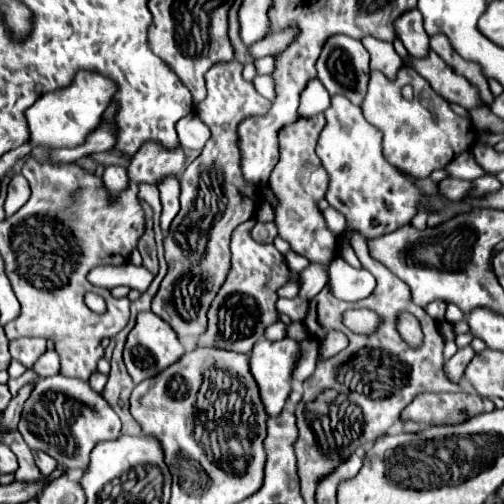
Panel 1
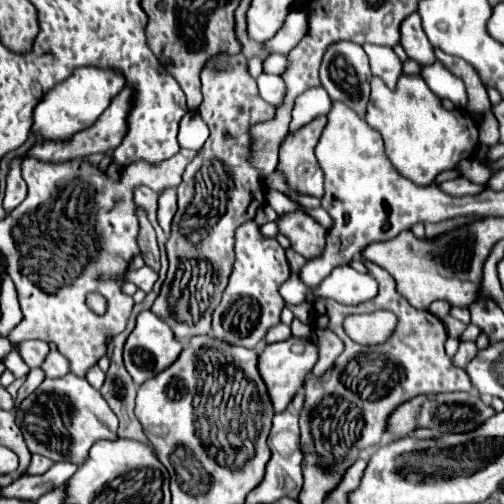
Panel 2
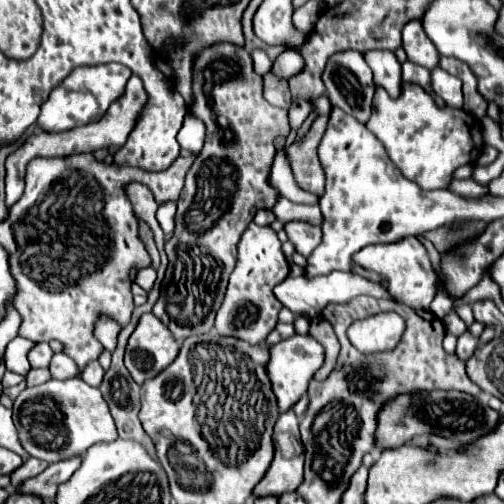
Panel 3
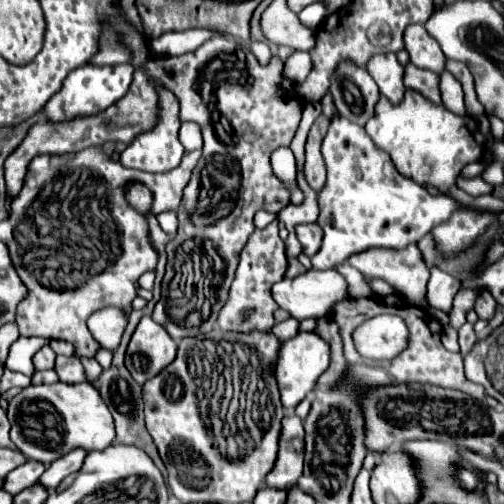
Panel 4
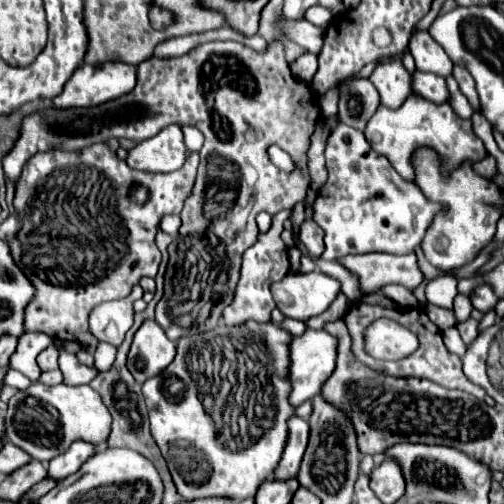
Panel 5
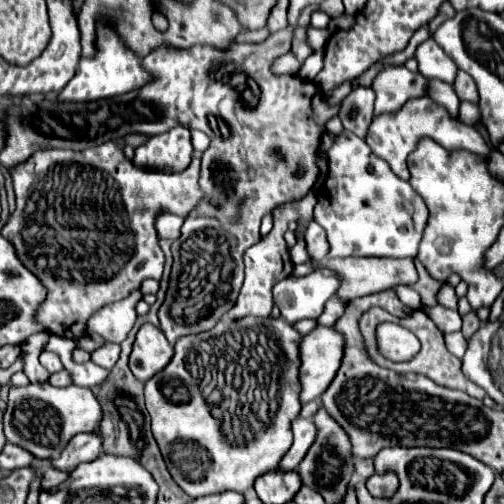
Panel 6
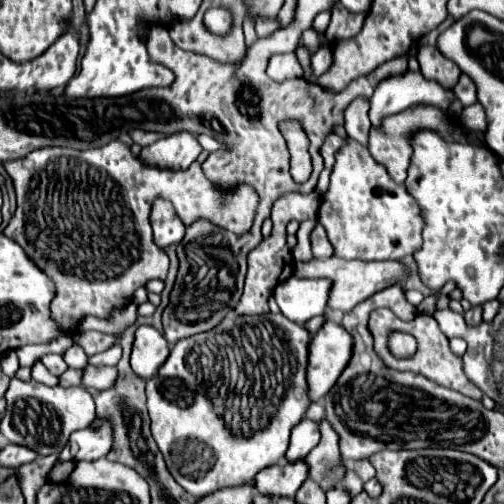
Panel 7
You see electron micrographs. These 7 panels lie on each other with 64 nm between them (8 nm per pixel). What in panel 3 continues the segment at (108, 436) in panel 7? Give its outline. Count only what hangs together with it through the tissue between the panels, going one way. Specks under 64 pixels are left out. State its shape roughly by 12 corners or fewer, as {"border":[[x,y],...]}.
{"border":[[80,456],[54,462],[20,492],[52,498],[80,468]]}

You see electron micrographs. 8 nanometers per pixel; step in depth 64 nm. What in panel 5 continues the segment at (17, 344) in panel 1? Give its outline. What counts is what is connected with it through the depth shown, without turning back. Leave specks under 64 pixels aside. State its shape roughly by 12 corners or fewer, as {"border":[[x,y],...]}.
{"border":[[48,346],[38,354],[42,370],[58,368],[58,350]]}

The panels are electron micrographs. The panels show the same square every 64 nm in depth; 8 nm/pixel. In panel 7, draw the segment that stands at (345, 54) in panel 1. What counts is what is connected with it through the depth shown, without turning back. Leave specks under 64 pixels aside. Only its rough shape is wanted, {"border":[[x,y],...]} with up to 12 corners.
{"border":[[368,100],[348,106],[344,128],[368,146]]}

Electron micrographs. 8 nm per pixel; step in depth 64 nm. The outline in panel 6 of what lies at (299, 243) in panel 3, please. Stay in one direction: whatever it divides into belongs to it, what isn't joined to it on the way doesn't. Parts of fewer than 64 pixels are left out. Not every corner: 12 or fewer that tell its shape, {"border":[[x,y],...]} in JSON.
{"border":[[308,222],[304,238],[310,256],[326,256],[324,228]]}

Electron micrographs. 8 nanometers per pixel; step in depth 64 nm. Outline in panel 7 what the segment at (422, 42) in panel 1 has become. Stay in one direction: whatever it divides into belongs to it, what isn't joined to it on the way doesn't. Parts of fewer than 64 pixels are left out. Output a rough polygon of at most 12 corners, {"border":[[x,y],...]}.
{"border":[[422,46],[416,54],[420,72],[454,88],[460,68],[444,60],[436,46]]}

